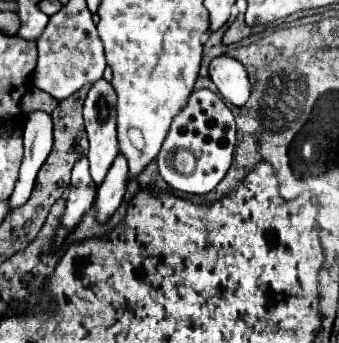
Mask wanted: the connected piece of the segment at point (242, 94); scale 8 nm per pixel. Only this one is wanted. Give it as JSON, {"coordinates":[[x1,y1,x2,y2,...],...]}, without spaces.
{"coordinates":[[219,56,209,66,209,76,219,88,221,96,233,106,243,106,249,100,249,78,245,66,229,56]]}

